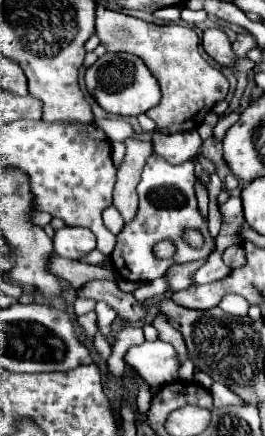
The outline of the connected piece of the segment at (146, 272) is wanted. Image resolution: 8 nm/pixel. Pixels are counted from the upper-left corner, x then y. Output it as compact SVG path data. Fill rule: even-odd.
M156 155L148 157L146 167L142 171L142 181L138 183L138 197L140 197L138 213L116 235L116 245L110 253L114 269L118 271L118 275L122 279L136 281L136 283L138 281L152 281L152 279L162 277L164 271L174 263L202 261L202 259L208 259L216 251L216 241L208 231L208 219L200 213L198 203L196 203L194 181L196 181L196 175L194 175L194 163L192 161L186 161L182 165L170 165ZM186 227L202 231L204 241L206 241L202 249L196 251L180 239L182 229L186 229ZM162 239L170 239L176 247L174 257L164 259L164 261L154 259L154 255L152 255L152 247Z

